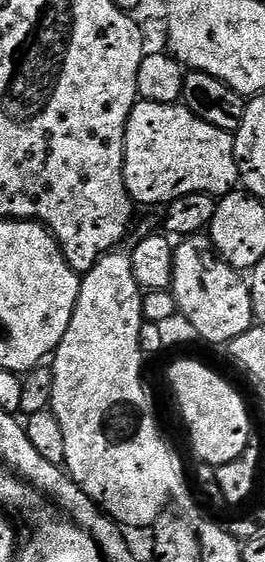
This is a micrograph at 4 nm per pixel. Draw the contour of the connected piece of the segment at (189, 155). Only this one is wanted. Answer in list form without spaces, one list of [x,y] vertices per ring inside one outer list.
[[[136,101],[123,141],[123,179],[132,203],[159,206],[193,192],[222,196],[240,185],[232,131],[205,124],[182,104]]]

